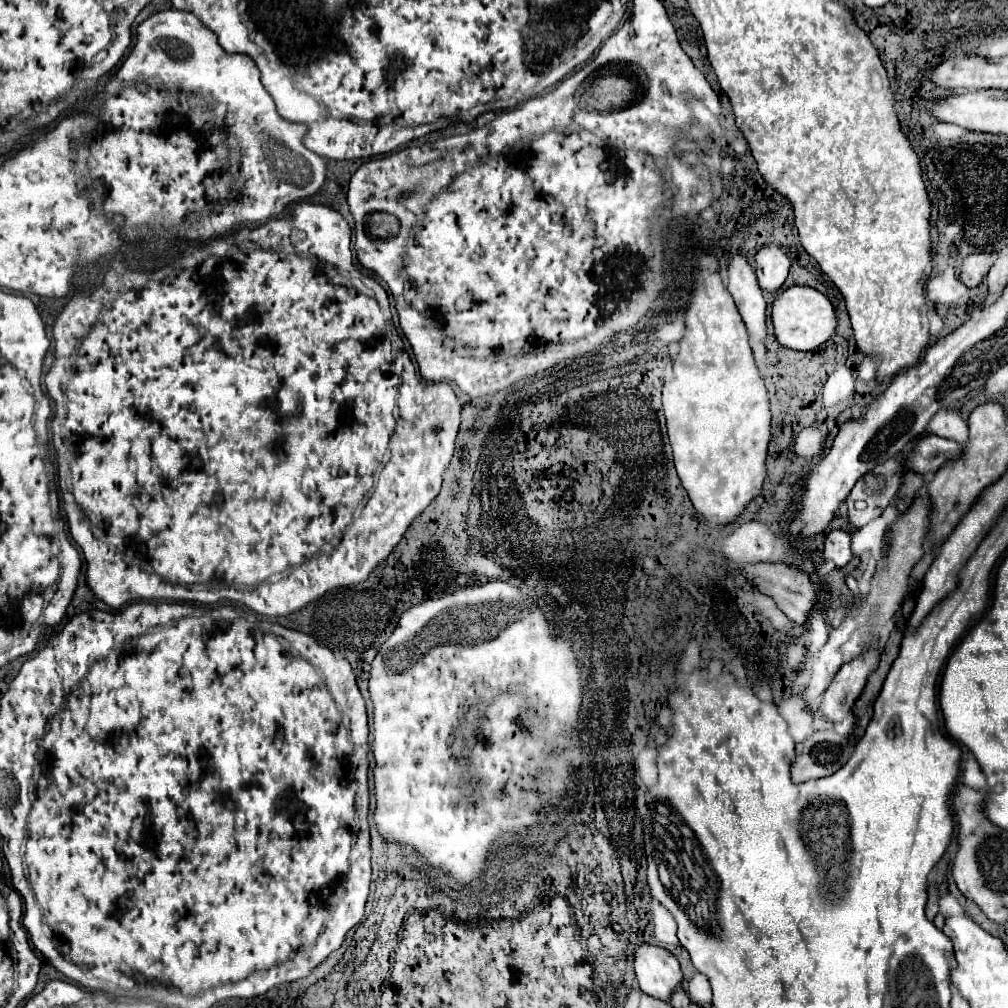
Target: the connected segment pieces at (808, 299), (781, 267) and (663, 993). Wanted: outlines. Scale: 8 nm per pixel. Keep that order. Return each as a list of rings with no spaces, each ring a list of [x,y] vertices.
[[[791,286],[779,292],[773,302],[773,326],[775,338],[781,346],[793,350],[815,350],[825,344],[837,328],[837,312],[827,296],[809,286]]]
[[[765,244],[755,256],[755,272],[761,290],[767,294],[777,294],[787,280],[789,266],[791,262],[779,244]]]
[[[639,946],[635,952],[635,974],[639,988],[657,1000],[669,1002],[681,986],[683,974],[677,958],[659,946]]]

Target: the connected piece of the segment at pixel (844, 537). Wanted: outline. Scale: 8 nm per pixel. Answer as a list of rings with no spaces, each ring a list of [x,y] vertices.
[[[831,530],[825,540],[823,558],[833,560],[837,568],[845,566],[851,560],[851,534],[845,530]]]

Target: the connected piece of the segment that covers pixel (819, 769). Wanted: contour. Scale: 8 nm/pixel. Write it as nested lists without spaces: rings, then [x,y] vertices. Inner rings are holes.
[[[835,730],[815,732],[811,738],[795,746],[795,764],[791,768],[793,782],[825,778],[835,774],[851,756],[851,744]]]

